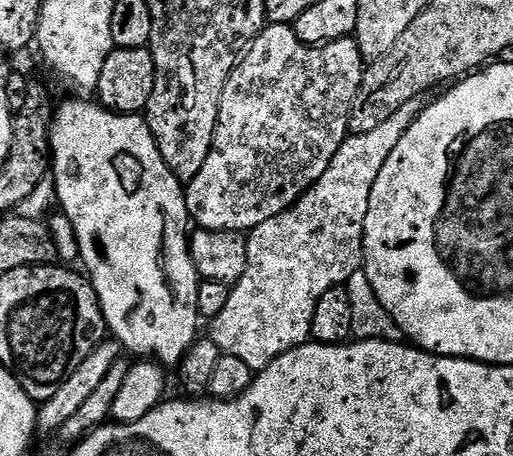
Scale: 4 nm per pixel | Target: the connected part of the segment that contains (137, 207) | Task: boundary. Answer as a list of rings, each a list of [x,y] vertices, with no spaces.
[[[76,97],[69,103],[64,103],[60,108],[55,108],[50,119],[50,138],[52,141],[52,153],[50,156],[50,178],[56,184],[55,202],[59,210],[69,219],[77,234],[80,246],[79,262],[84,263],[83,270],[90,280],[92,288],[96,291],[96,302],[104,314],[104,327],[110,332],[111,338],[125,352],[132,357],[151,357],[157,364],[171,369],[179,365],[187,351],[198,339],[196,326],[202,323],[200,310],[198,309],[198,289],[201,285],[201,277],[194,269],[194,261],[188,252],[190,238],[190,220],[188,218],[188,206],[186,205],[186,187],[180,180],[174,177],[174,173],[162,161],[162,153],[154,141],[154,137],[148,128],[147,118],[143,114],[120,115],[116,111],[110,111],[107,107],[101,107],[99,102],[87,103],[87,98]]]

